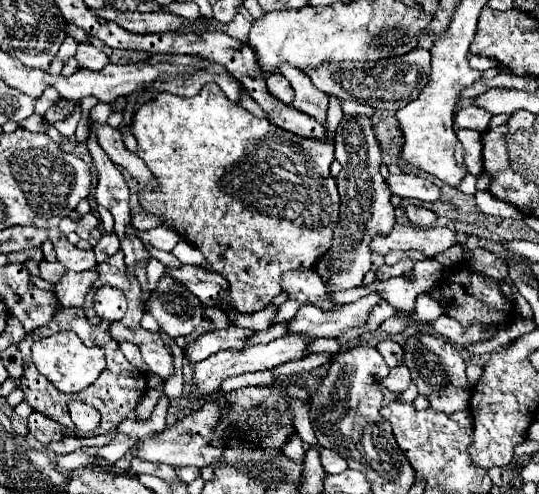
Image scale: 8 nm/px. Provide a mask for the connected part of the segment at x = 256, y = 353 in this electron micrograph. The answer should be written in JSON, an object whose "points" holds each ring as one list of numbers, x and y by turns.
{"points":[[289,334,289,336,277,338,277,340,269,342,269,344,255,344,255,346,247,346,243,350,223,350,219,354,213,354,213,356,205,358,203,362,195,364,195,376,193,376,195,388,189,394,189,402,211,394,213,390,219,388,219,384,223,380,227,380,231,376,239,376,239,374,245,374,245,372,257,372,257,370,273,370,279,364,305,358,305,354,309,352,311,344,313,344,311,338,307,338,305,334]]}

